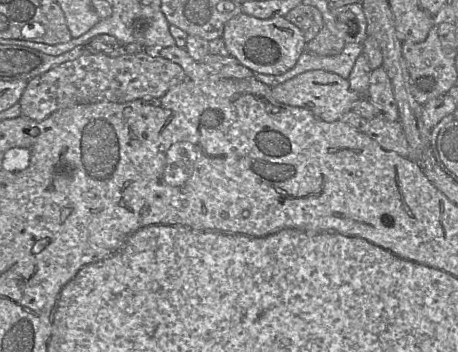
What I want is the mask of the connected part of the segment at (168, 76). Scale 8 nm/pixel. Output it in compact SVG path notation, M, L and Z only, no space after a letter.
M144 50L118 57L105 53L83 54L29 80L19 100L21 115L41 121L60 109L79 104L156 99L186 79L178 64L159 56L157 51Z

